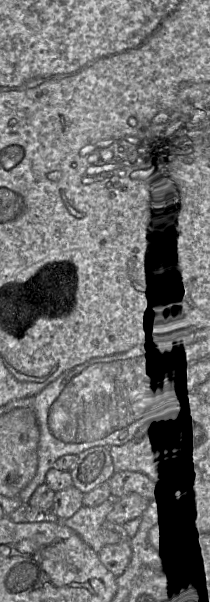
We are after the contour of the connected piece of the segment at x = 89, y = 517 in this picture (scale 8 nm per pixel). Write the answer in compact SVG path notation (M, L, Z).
M111 495L98 506L82 506L72 517L60 521L76 531L82 540L98 553L105 545L101 537L100 527L107 521L108 513L120 498Z

